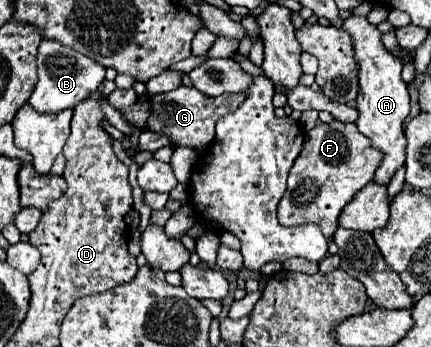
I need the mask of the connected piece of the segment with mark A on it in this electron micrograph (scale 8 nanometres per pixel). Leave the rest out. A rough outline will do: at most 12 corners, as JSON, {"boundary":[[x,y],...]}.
{"boundary":[[366,17],[344,19],[358,63],[358,131],[404,165],[410,93],[402,61]]}

